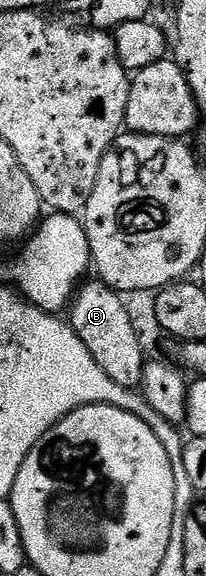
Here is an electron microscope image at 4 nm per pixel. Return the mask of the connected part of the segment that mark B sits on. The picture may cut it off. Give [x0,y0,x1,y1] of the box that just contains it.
[68,280,146,389]

